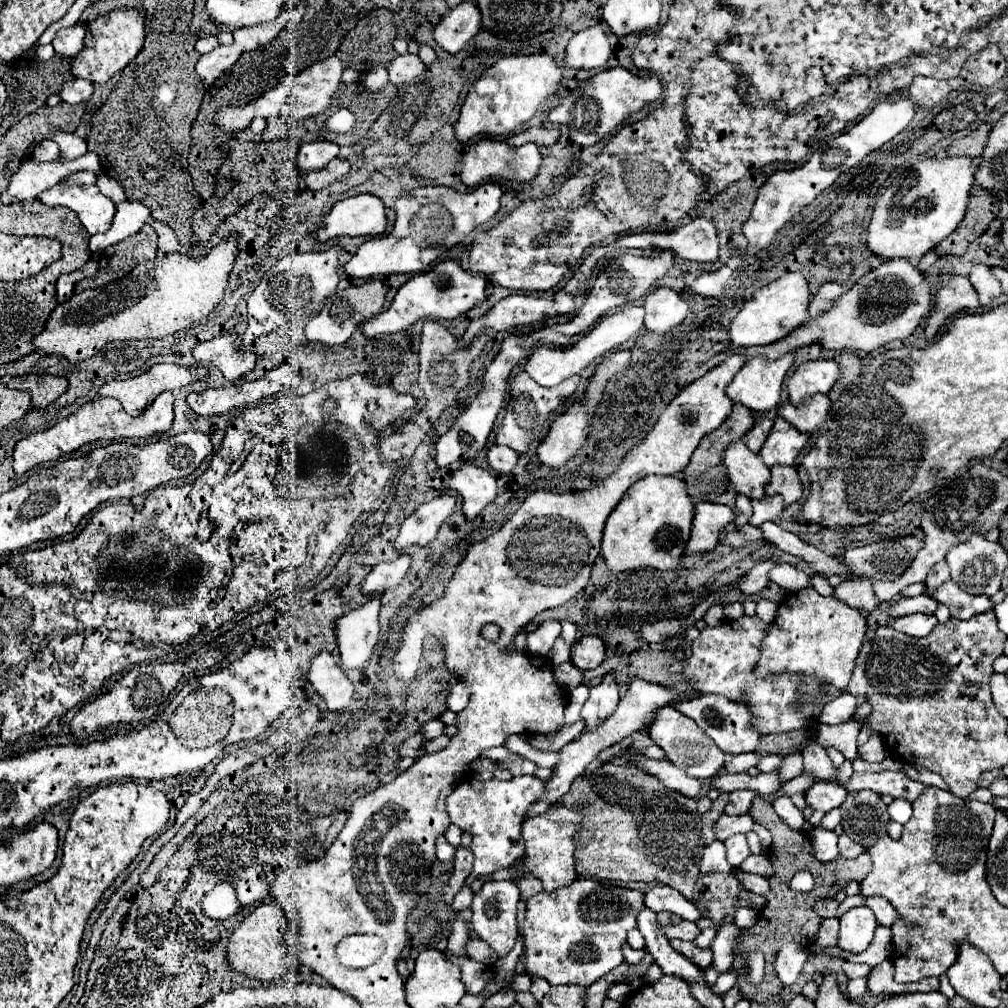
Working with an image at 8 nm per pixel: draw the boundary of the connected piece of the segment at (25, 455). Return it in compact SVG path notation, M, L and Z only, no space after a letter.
M171 392L159 394L157 400L139 418L129 416L115 398L99 398L95 402L81 406L73 416L61 420L53 428L19 440L13 450L13 470L17 476L23 476L29 468L49 462L49 460L57 460L85 444L101 442L101 440L105 440L107 444L113 444L119 440L123 442L127 438L153 438L157 434L167 432L171 424L173 424L173 394Z

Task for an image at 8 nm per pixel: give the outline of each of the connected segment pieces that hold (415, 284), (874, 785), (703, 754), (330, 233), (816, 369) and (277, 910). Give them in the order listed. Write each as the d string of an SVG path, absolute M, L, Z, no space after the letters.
M445 260L439 262L431 272L415 274L411 280L407 280L395 294L391 306L369 320L363 326L363 334L367 338L381 338L385 334L407 330L411 324L415 324L421 318L437 318L437 320L455 320L473 306L477 306L485 298L485 280L477 274L465 272L457 262Z
M863 772L863 774L853 774L847 782L839 784L845 786L845 790L849 792L859 792L869 788L877 794L891 794L893 798L905 798L909 802L915 802L925 788L925 784L909 780L903 772L889 772L889 774Z
M667 706L663 710L657 712L655 720L649 724L649 736L651 740L661 746L669 758L671 764L675 764L677 768L685 770L689 776L695 776L697 780L709 780L713 778L719 768L725 764L725 754L723 750L719 750L715 746L715 742L711 742L711 738L707 738L699 726L695 724L695 720L683 716L679 710L675 710L673 706Z
M361 194L337 202L323 218L317 240L327 242L337 236L381 236L385 232L385 208L377 196Z
M815 360L801 364L787 380L791 404L801 404L813 394L829 394L837 378L839 366L833 360Z
M277 902L261 904L249 908L245 920L235 926L231 940L227 944L227 960L237 970L251 978L275 982L285 978L295 966L299 966L299 960L285 952L285 932L287 932L287 918L283 914L283 908Z

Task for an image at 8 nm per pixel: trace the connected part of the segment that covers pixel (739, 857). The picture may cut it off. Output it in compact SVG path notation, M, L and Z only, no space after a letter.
M735 834L735 836L727 838L725 846L727 846L727 860L733 868L737 868L747 856L751 856L751 848L747 844L745 834Z

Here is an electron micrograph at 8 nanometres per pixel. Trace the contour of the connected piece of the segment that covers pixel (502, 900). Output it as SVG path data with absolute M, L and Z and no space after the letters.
M485 882L483 888L475 894L471 910L473 910L473 930L481 940L485 940L497 956L507 956L517 940L517 904L519 904L519 888L515 882Z

